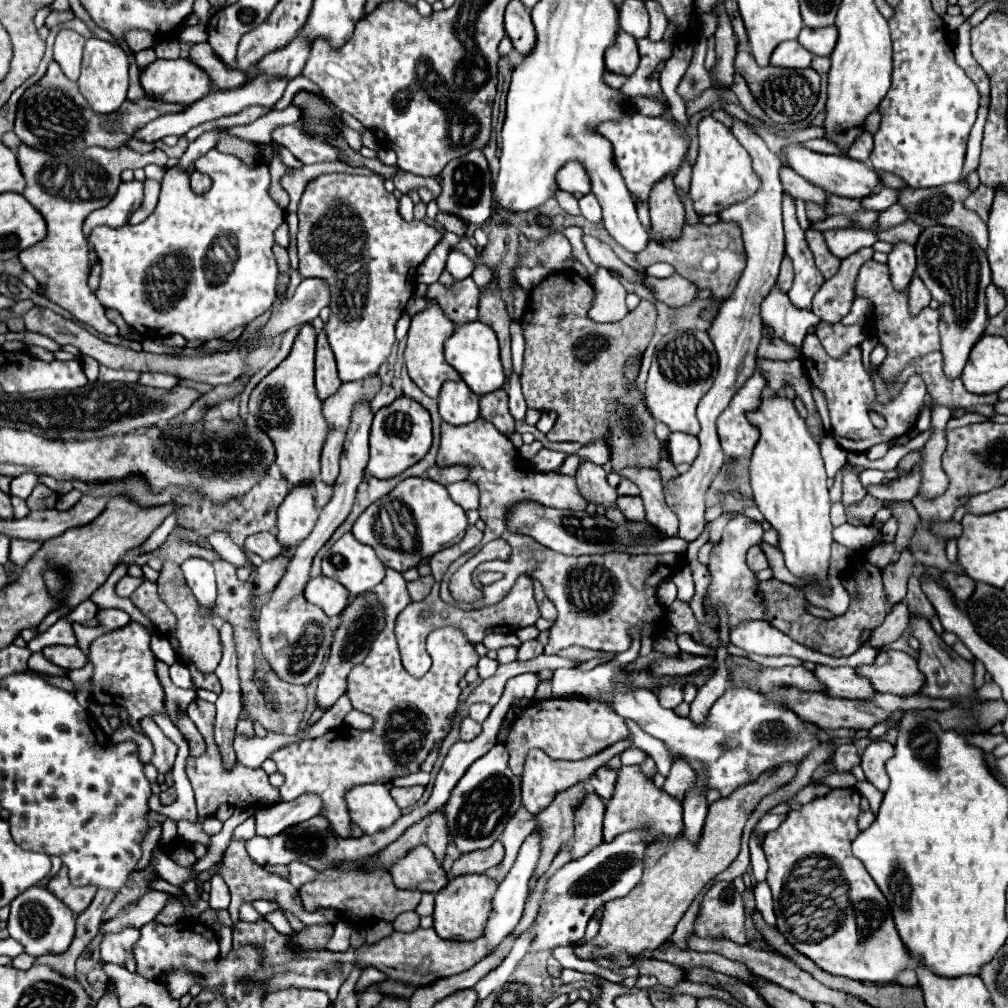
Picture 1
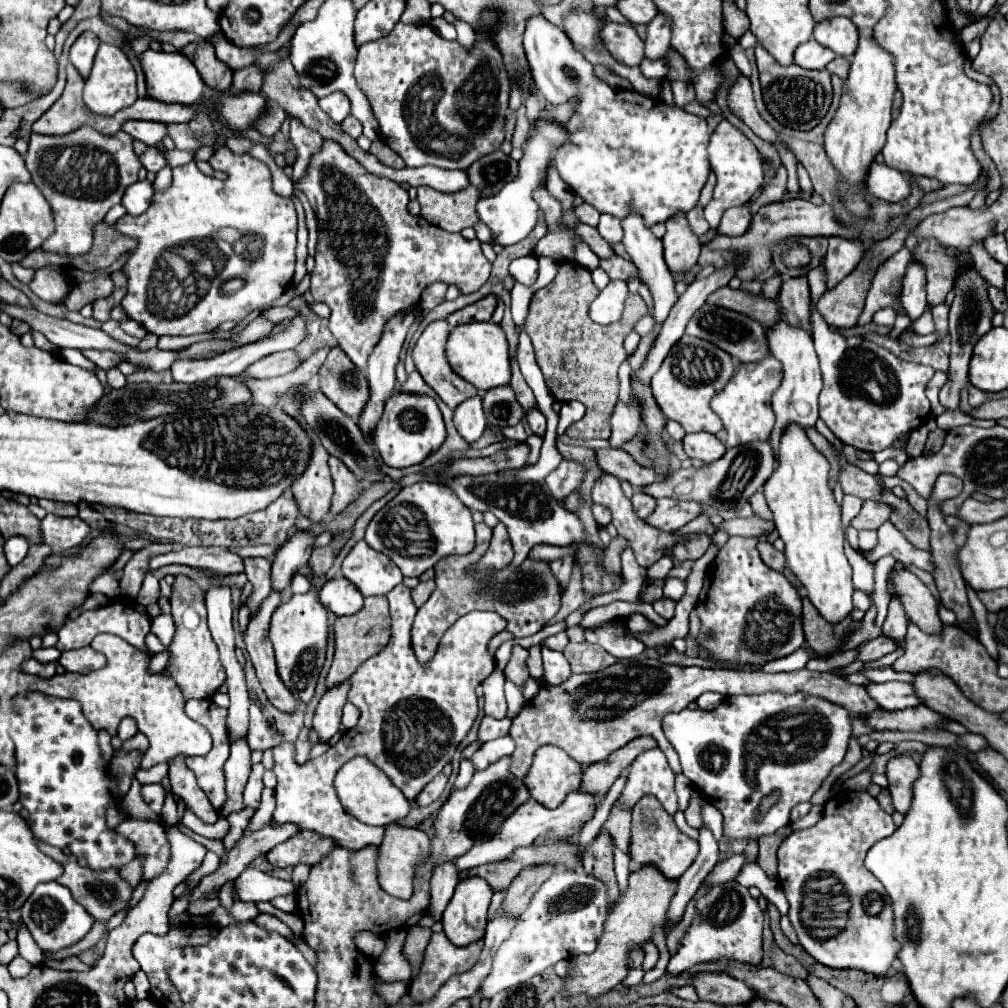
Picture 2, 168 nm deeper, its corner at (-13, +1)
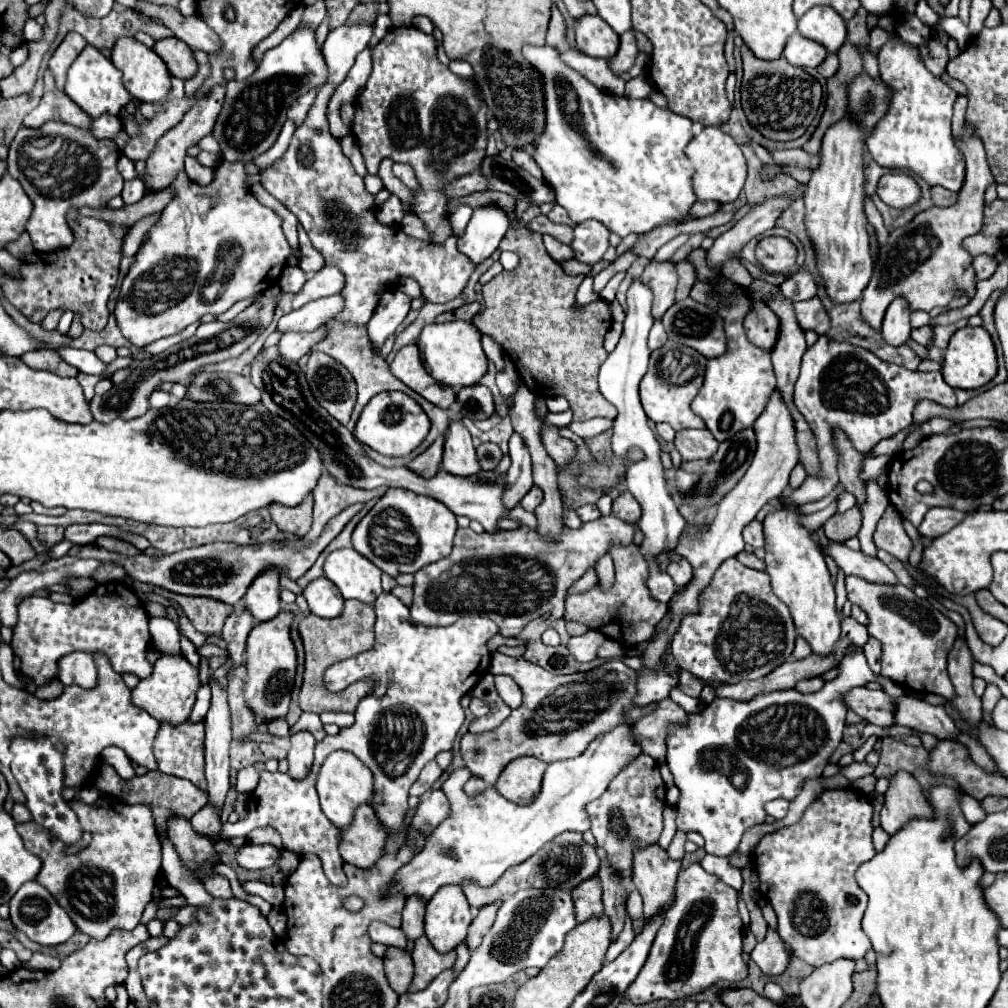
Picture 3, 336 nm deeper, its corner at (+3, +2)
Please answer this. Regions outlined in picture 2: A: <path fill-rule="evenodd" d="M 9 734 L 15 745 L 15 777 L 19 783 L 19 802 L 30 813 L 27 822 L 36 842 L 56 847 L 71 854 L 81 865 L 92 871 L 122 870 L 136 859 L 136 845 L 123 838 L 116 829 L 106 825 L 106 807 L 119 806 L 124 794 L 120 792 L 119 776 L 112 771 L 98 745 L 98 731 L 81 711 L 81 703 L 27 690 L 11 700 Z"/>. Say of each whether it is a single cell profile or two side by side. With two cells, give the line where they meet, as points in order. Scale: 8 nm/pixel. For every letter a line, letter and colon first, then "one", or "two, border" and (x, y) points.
A: one

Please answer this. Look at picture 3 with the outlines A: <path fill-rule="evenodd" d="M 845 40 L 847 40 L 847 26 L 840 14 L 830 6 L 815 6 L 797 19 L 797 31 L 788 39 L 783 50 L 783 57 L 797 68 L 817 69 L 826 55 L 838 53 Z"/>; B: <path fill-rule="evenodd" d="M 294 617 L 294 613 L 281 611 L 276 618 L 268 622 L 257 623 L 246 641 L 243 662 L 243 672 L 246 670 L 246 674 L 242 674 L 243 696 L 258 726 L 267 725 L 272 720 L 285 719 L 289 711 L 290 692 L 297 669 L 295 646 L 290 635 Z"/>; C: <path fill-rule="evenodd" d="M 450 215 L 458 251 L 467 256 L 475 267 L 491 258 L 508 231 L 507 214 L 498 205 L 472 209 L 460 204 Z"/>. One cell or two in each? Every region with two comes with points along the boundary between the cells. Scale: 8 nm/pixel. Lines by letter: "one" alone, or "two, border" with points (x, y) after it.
A: two, border (797, 31), (805, 37), (809, 37), (822, 44), (829, 52)
B: one
C: two, border (473, 209), (465, 228), (457, 237)

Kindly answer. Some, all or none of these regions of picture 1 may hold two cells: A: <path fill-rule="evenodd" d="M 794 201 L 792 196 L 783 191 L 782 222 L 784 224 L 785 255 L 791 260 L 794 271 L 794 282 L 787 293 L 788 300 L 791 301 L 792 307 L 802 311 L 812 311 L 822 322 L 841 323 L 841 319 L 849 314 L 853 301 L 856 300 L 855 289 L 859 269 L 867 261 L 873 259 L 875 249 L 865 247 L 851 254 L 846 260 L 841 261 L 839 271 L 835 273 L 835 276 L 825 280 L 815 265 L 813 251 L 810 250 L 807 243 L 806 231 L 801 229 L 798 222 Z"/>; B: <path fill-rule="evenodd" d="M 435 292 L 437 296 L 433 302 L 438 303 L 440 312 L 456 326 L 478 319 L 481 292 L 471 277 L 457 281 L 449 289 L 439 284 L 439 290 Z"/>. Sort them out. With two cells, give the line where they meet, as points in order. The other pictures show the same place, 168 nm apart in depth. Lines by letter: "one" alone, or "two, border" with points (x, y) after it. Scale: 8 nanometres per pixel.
A: two, border (825, 280), (814, 293), (811, 300), (812, 310)
B: one

